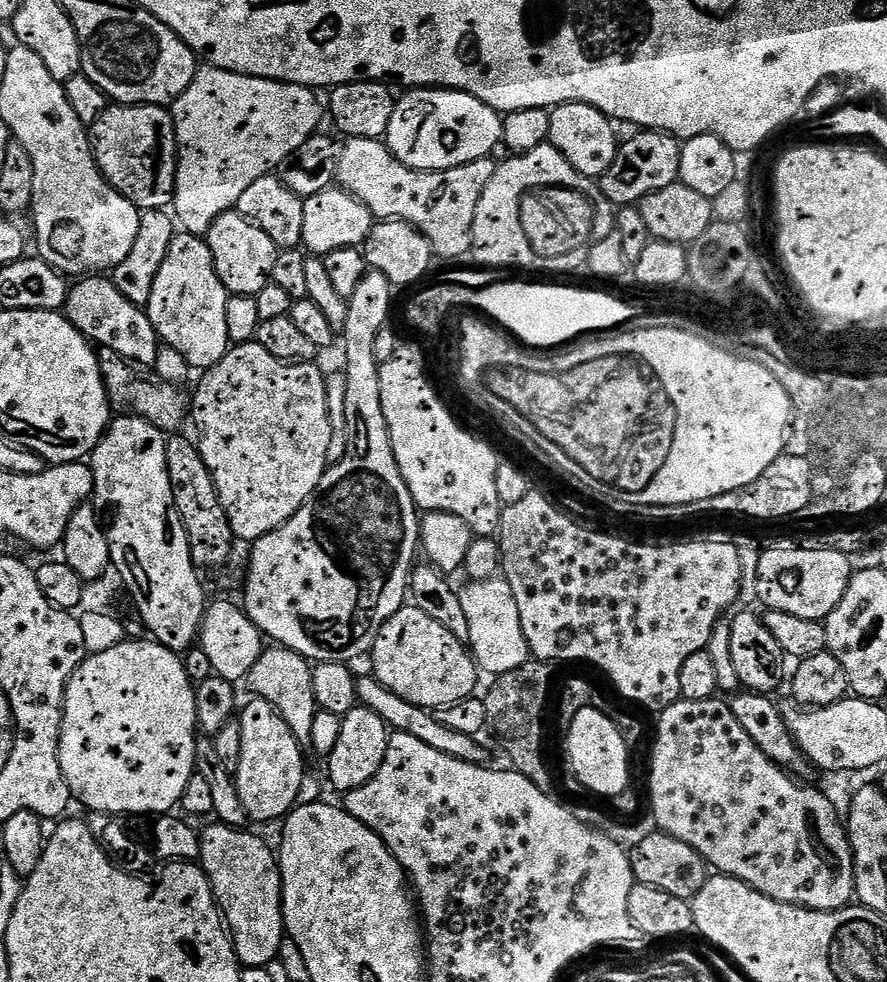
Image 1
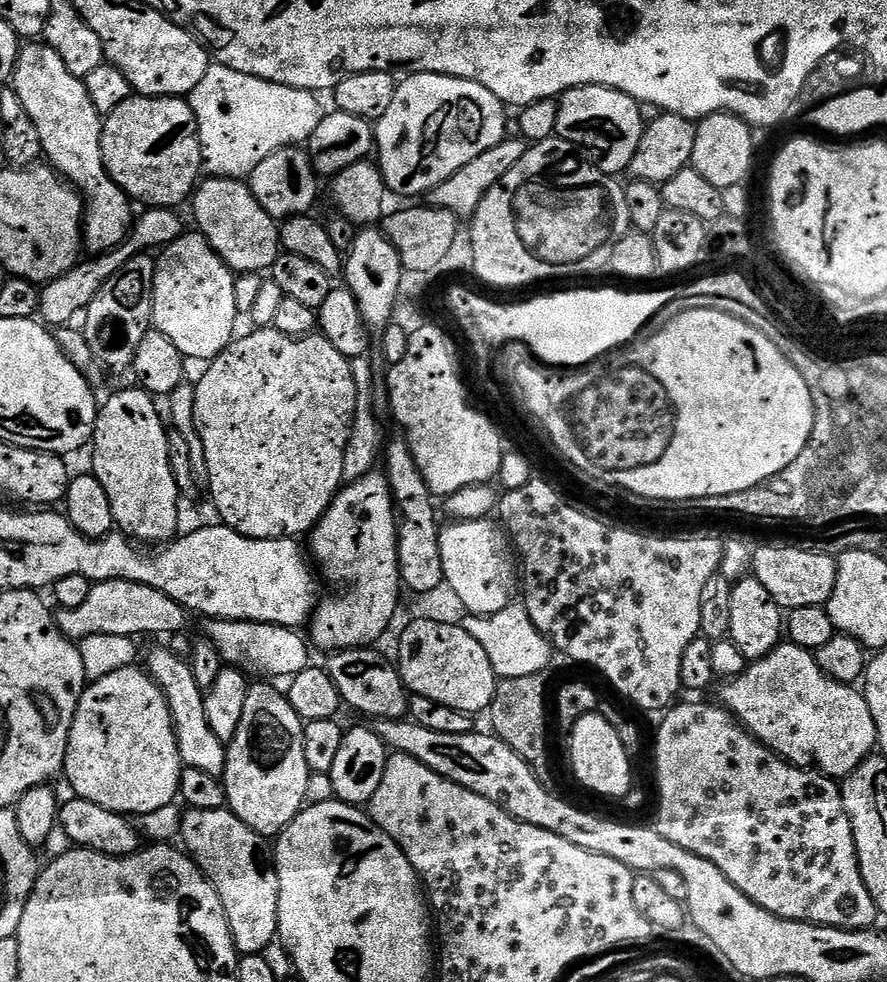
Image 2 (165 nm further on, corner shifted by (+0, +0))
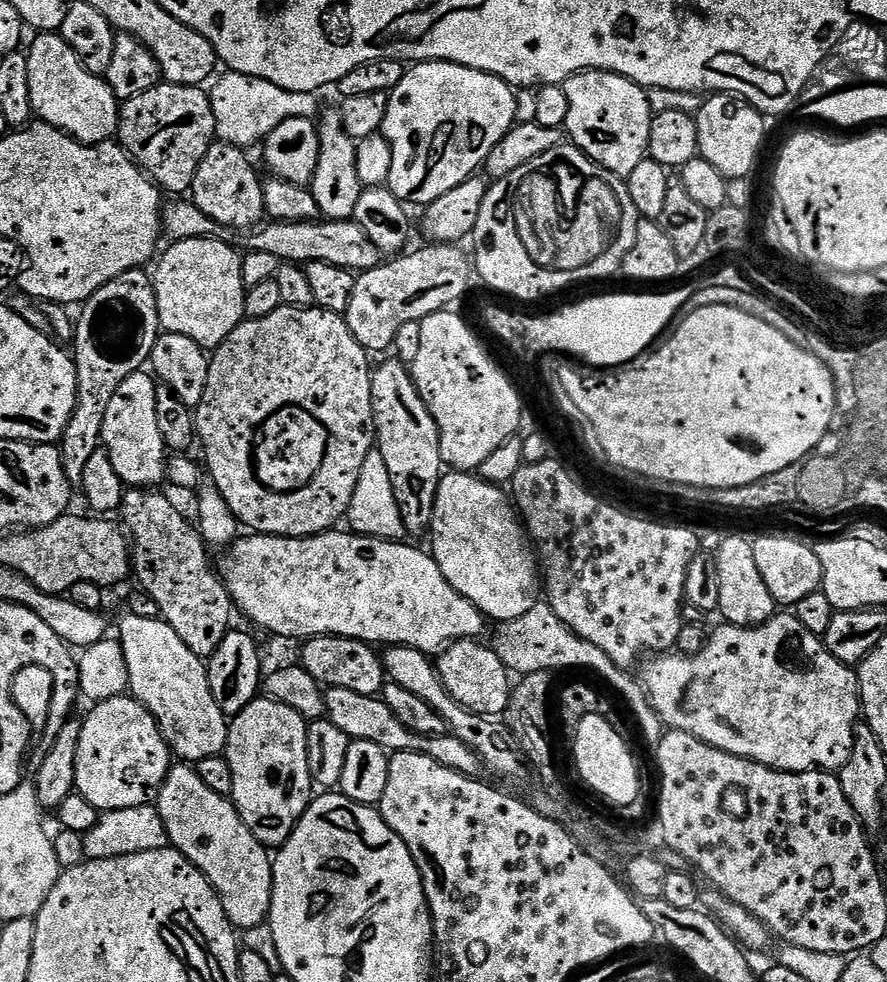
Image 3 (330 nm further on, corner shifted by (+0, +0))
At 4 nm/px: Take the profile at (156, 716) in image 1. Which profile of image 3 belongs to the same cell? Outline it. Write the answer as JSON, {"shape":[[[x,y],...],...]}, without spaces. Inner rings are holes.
{"shape":[[[131,694],[89,708],[78,738],[76,792],[101,813],[153,803],[170,771],[170,749],[150,710]]]}

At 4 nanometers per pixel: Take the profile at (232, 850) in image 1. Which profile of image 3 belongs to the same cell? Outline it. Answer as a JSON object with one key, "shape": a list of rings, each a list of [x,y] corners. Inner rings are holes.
{"shape":[[[176,766],[169,771],[164,785],[154,801],[162,814],[162,822],[166,826],[166,834],[171,847],[177,848],[182,855],[196,867],[203,876],[208,877],[212,889],[222,902],[222,910],[226,910],[226,918],[237,930],[256,927],[268,919],[268,911],[272,905],[272,861],[269,849],[265,848],[254,834],[242,822],[235,804],[229,797],[214,794],[202,778],[198,778],[195,767]]]}

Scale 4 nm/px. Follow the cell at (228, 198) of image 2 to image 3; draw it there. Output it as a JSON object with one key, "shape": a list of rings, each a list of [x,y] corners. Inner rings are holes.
{"shape":[[[213,142],[194,174],[190,189],[190,199],[202,214],[210,214],[214,222],[237,230],[251,230],[265,219],[262,176],[256,173],[248,155],[245,149],[237,148],[235,144]]]}

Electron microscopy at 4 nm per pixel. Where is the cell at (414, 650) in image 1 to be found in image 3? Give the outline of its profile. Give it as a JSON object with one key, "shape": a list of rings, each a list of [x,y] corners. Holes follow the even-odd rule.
{"shape":[[[479,639],[456,640],[449,648],[439,653],[435,661],[436,673],[442,678],[442,686],[458,702],[461,708],[477,712],[489,718],[503,717],[506,706],[510,702],[513,685],[508,684],[510,673],[495,647],[488,648]]]}

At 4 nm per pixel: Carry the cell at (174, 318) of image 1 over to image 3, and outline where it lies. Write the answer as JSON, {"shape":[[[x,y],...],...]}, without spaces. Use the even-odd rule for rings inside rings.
{"shape":[[[210,236],[177,240],[167,246],[165,252],[163,249],[159,253],[154,271],[161,329],[186,334],[198,346],[215,350],[245,319],[241,253],[233,245]]]}

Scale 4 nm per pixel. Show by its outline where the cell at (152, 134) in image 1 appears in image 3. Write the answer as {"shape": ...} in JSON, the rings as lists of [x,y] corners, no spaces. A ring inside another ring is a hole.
{"shape":[[[161,82],[150,90],[146,90],[146,94],[138,94],[138,98],[123,101],[120,109],[119,144],[136,161],[136,165],[143,168],[165,193],[184,194],[191,189],[194,174],[202,158],[206,158],[206,150],[210,150],[215,140],[216,123],[214,122],[212,97],[200,86],[182,86]]]}

